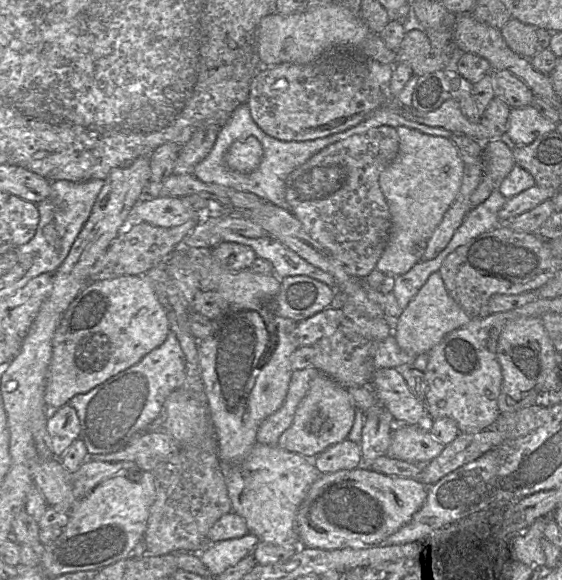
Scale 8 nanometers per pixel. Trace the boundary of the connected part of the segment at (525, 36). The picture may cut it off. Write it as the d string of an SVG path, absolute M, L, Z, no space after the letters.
M510 18L500 29L500 33L507 46L516 54L531 59L538 51L539 47L536 37L536 27L524 24L515 18Z

